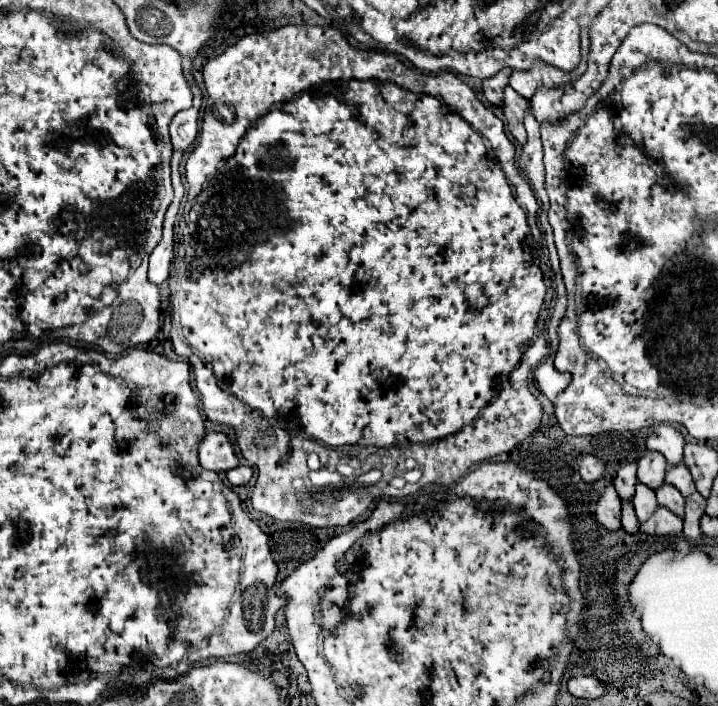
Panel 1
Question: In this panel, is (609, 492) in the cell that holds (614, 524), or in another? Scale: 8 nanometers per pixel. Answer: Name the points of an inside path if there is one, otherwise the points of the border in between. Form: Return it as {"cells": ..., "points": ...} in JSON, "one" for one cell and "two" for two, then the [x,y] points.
{"cells":"one","points":[[612,522]]}

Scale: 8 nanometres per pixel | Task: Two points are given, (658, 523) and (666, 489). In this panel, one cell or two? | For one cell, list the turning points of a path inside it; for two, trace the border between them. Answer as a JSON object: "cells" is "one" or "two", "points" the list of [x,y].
{"cells":"two","points":[[660,505],[662,507],[669,508],[671,512],[674,512],[677,516],[682,517]]}

